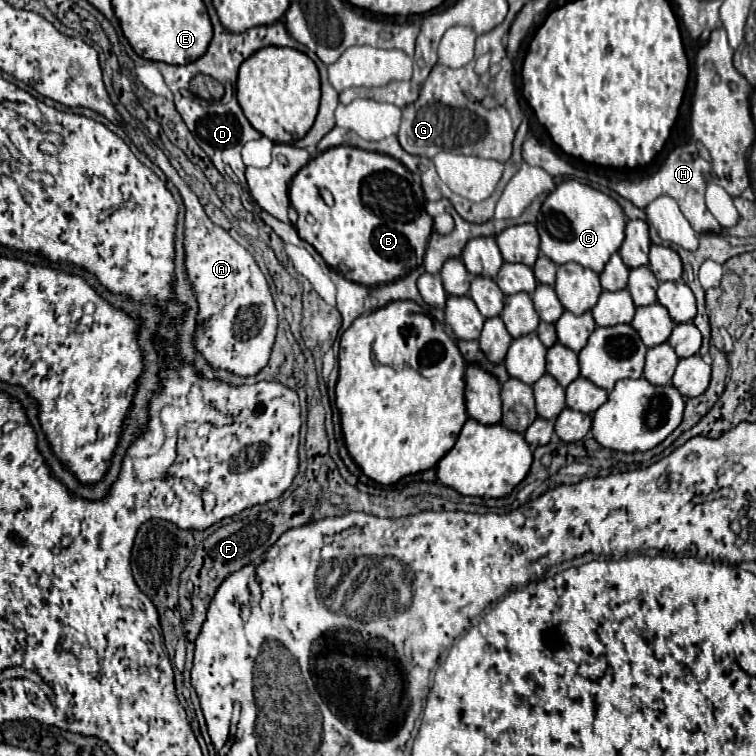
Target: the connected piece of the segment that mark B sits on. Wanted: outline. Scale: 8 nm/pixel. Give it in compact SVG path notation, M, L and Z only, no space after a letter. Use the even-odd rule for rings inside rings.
M349 145L327 149L293 177L289 199L299 215L295 223L299 237L313 245L333 271L353 283L387 285L423 263L433 217L425 211L419 177L389 155ZM321 191L333 195L333 207L323 203Z

